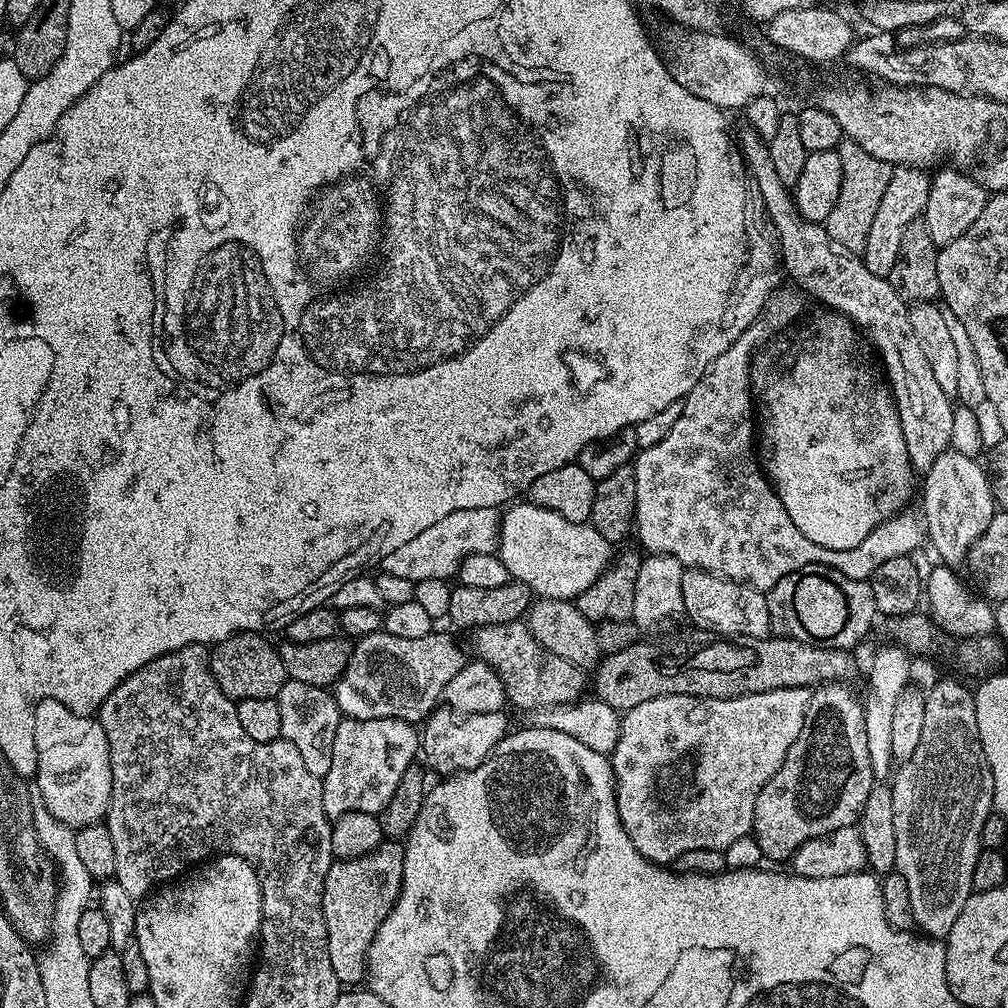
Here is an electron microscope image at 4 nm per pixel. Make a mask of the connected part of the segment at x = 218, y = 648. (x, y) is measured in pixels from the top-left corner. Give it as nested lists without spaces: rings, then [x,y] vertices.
[[[235,632],[233,636],[226,637],[215,645],[210,652],[212,673],[218,686],[232,701],[245,700],[246,698],[275,698],[288,680],[286,666],[282,666],[282,658],[277,645],[267,640],[267,635],[258,632]]]

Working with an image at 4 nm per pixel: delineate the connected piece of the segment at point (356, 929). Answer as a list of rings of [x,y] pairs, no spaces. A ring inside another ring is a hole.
[[[385,838],[370,854],[353,860],[336,860],[330,866],[322,894],[322,914],[326,918],[330,966],[334,966],[341,985],[356,986],[365,979],[368,947],[402,890],[403,865],[403,843]]]

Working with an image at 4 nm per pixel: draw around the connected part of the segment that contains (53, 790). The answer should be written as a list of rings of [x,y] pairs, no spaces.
[[[82,716],[80,736],[64,738],[64,742],[50,748],[43,743],[39,745],[34,787],[58,822],[73,830],[101,823],[107,817],[112,793],[110,742],[106,742],[106,732],[102,730],[99,719]]]

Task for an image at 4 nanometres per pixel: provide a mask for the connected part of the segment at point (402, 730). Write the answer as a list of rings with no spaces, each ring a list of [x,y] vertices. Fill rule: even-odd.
[[[341,719],[338,734],[334,734],[334,750],[330,770],[322,777],[322,806],[330,818],[351,812],[379,814],[398,790],[402,774],[417,759],[422,748],[422,736],[415,723],[406,720],[350,720]]]

